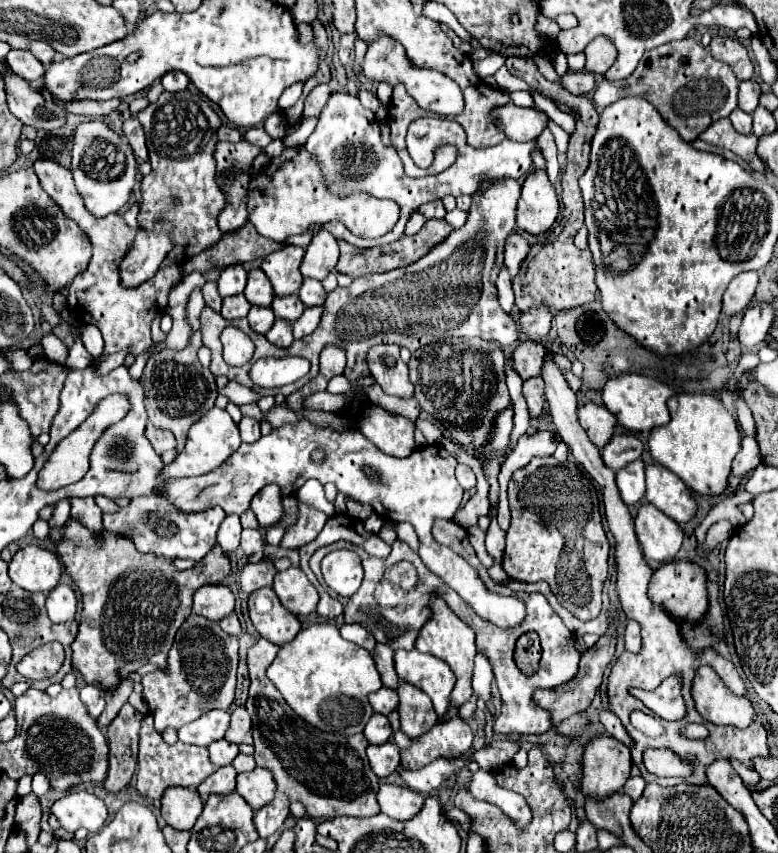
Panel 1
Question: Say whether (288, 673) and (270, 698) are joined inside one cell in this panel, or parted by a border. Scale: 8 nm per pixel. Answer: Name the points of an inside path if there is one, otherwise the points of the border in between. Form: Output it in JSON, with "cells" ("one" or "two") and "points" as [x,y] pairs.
{"cells":"two","points":[[280,646],[275,660],[269,665],[266,672],[271,683],[279,690],[287,705],[303,721],[323,731],[342,735]]}

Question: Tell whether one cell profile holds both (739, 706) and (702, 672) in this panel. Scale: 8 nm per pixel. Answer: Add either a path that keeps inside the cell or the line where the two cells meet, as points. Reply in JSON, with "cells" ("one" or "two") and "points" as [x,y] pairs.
{"cells":"one","points":[[725,703]]}

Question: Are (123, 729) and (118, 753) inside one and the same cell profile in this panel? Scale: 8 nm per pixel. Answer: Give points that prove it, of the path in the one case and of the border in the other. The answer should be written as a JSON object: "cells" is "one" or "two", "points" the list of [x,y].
{"cells":"one","points":[[119,741]]}

